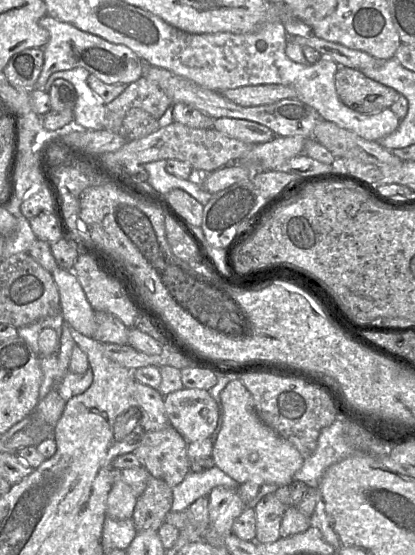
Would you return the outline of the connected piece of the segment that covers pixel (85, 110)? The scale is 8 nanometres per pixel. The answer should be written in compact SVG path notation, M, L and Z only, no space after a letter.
M74 68L53 73L47 80L44 89L49 93L50 86L56 79L71 83L77 94L74 109L74 121L79 127L76 131L101 130L104 124L104 103L94 94L87 84L89 73L83 68Z

